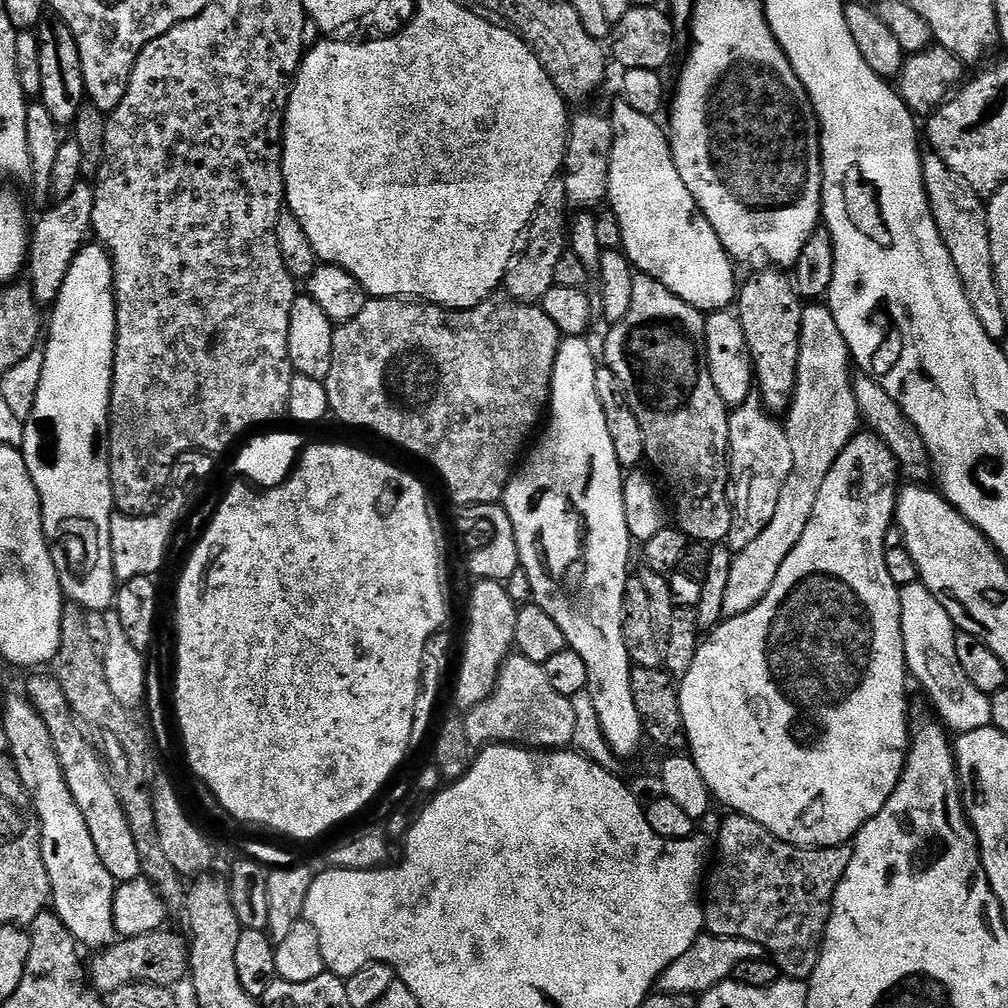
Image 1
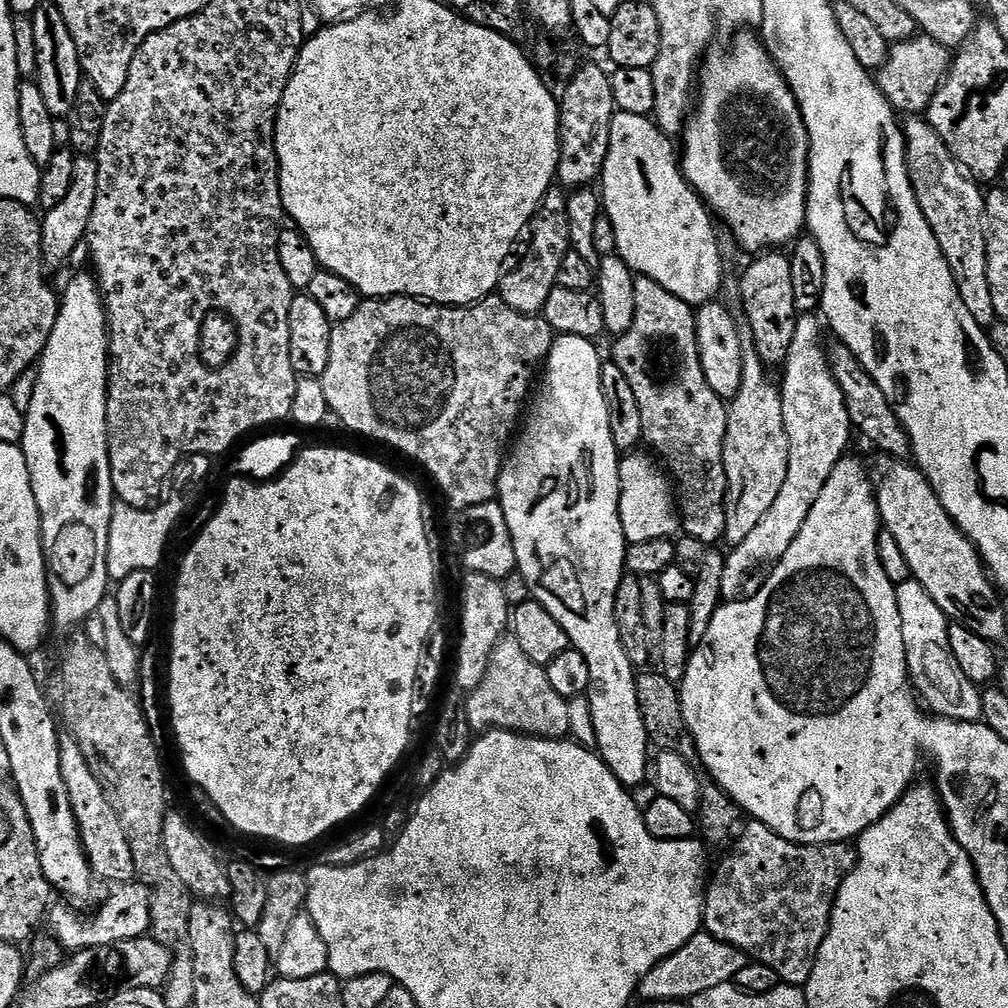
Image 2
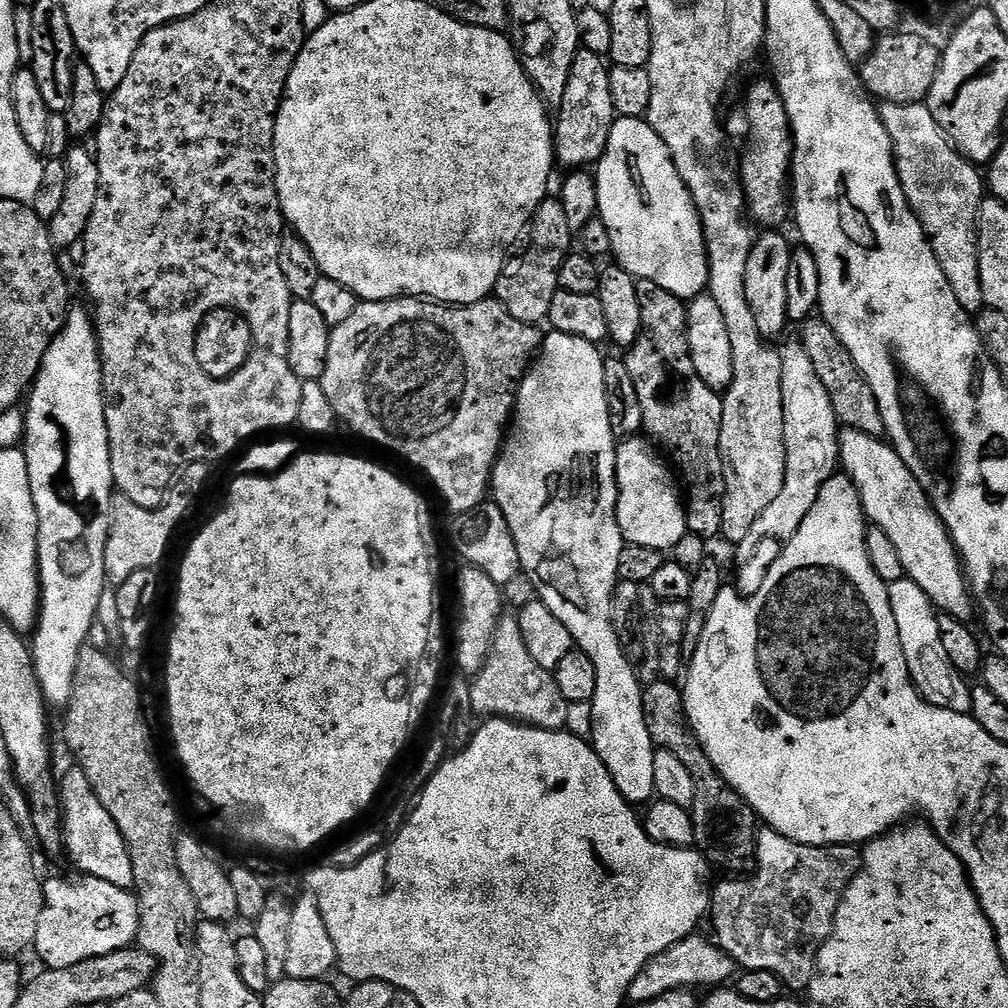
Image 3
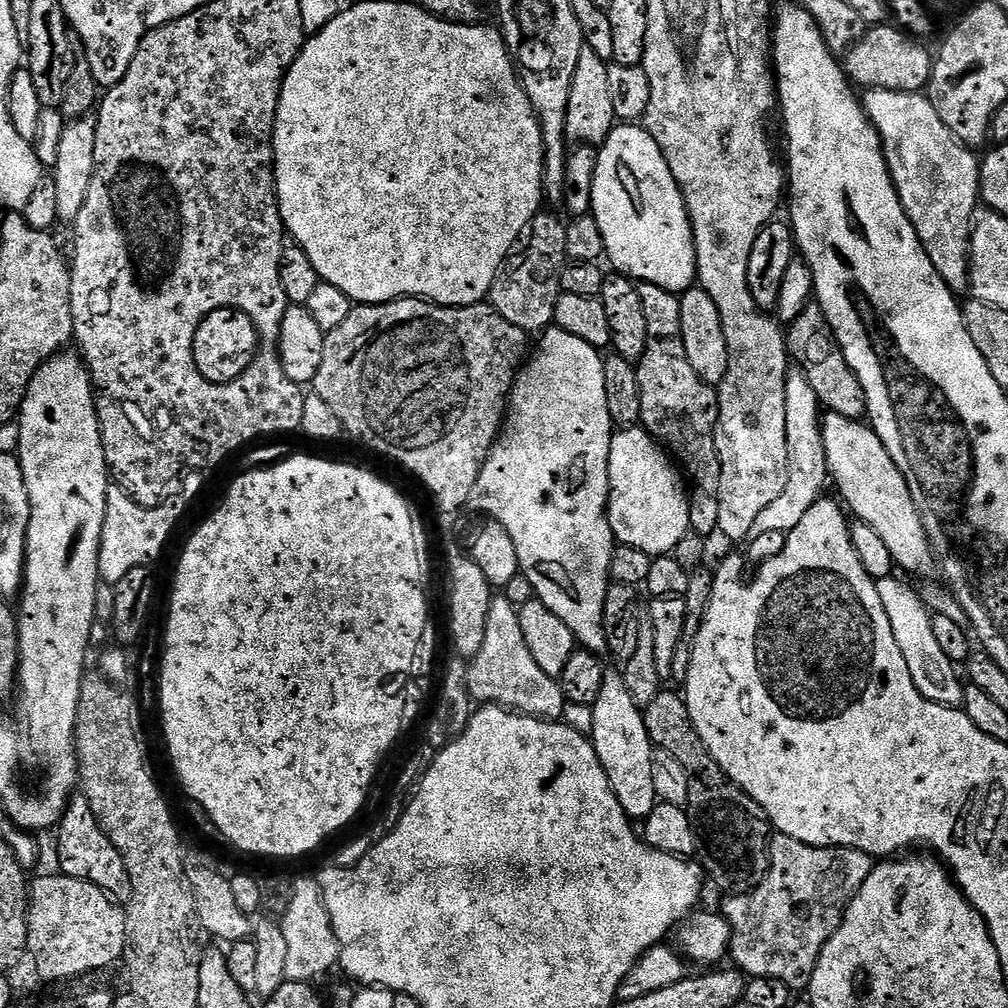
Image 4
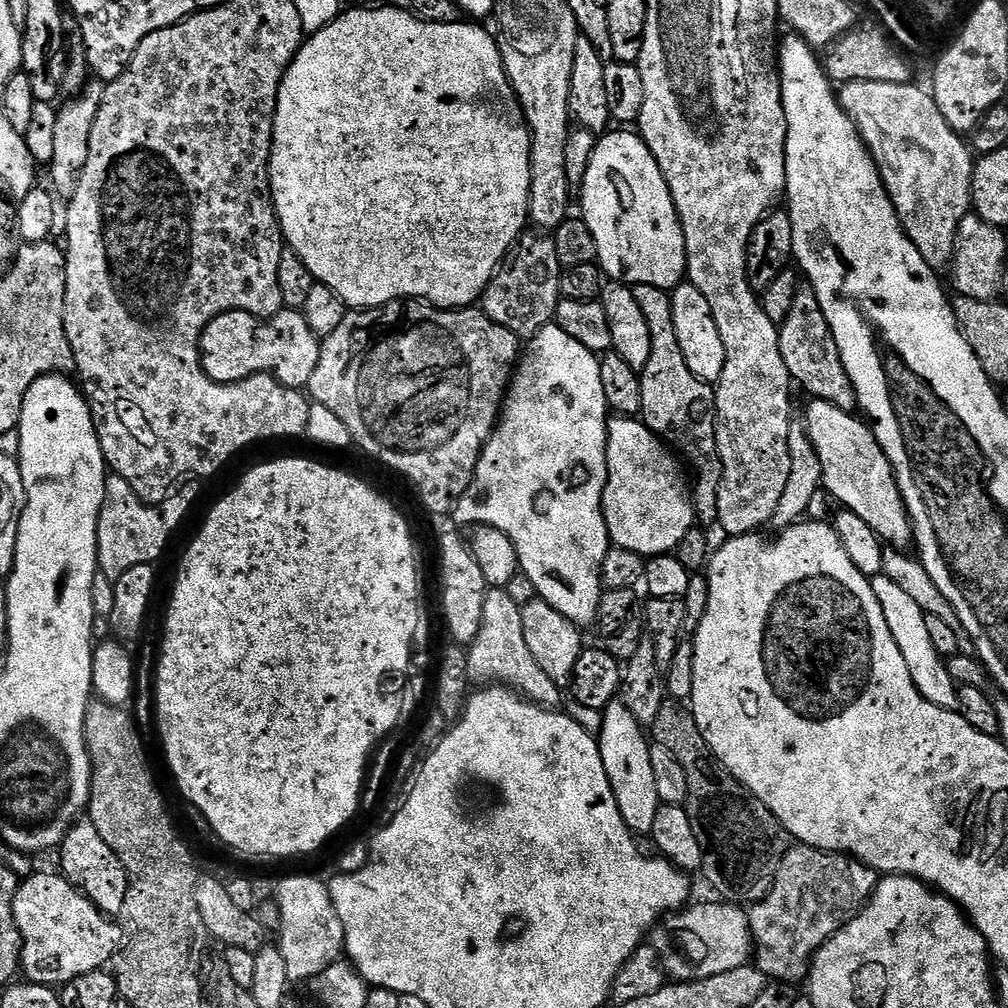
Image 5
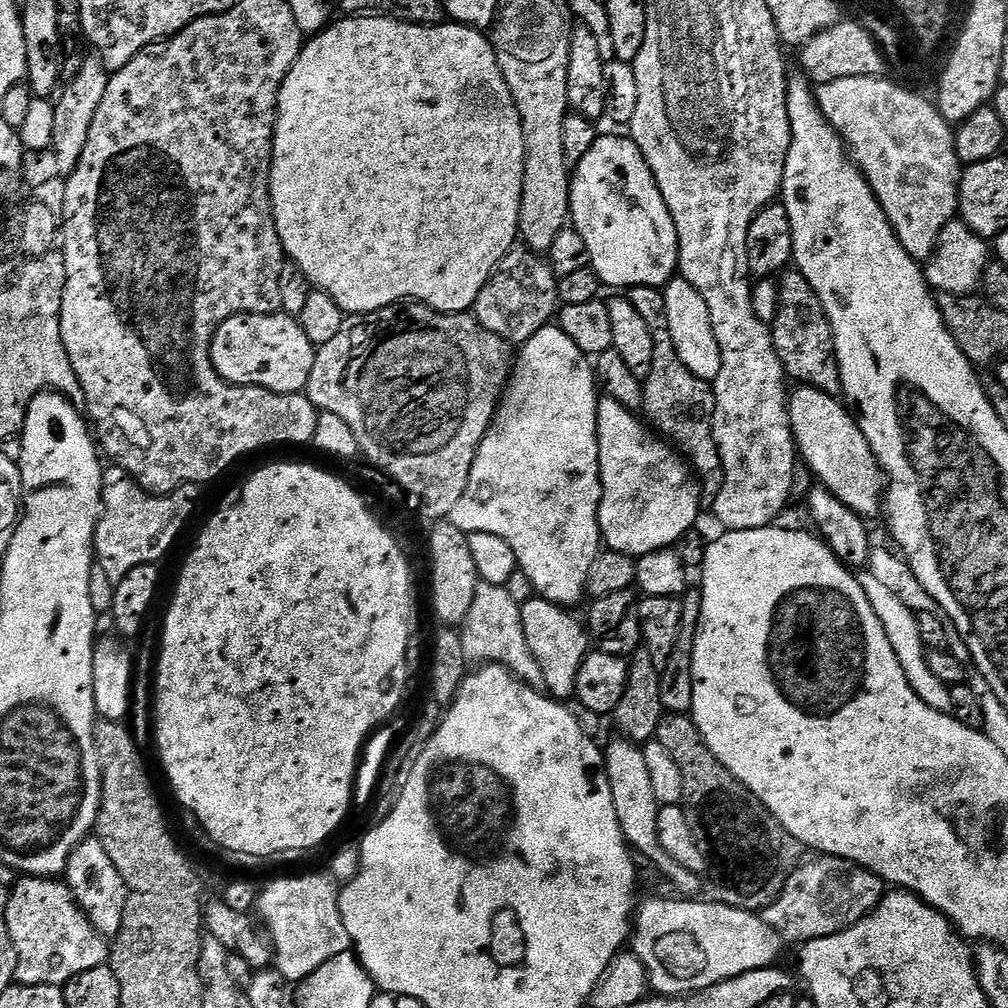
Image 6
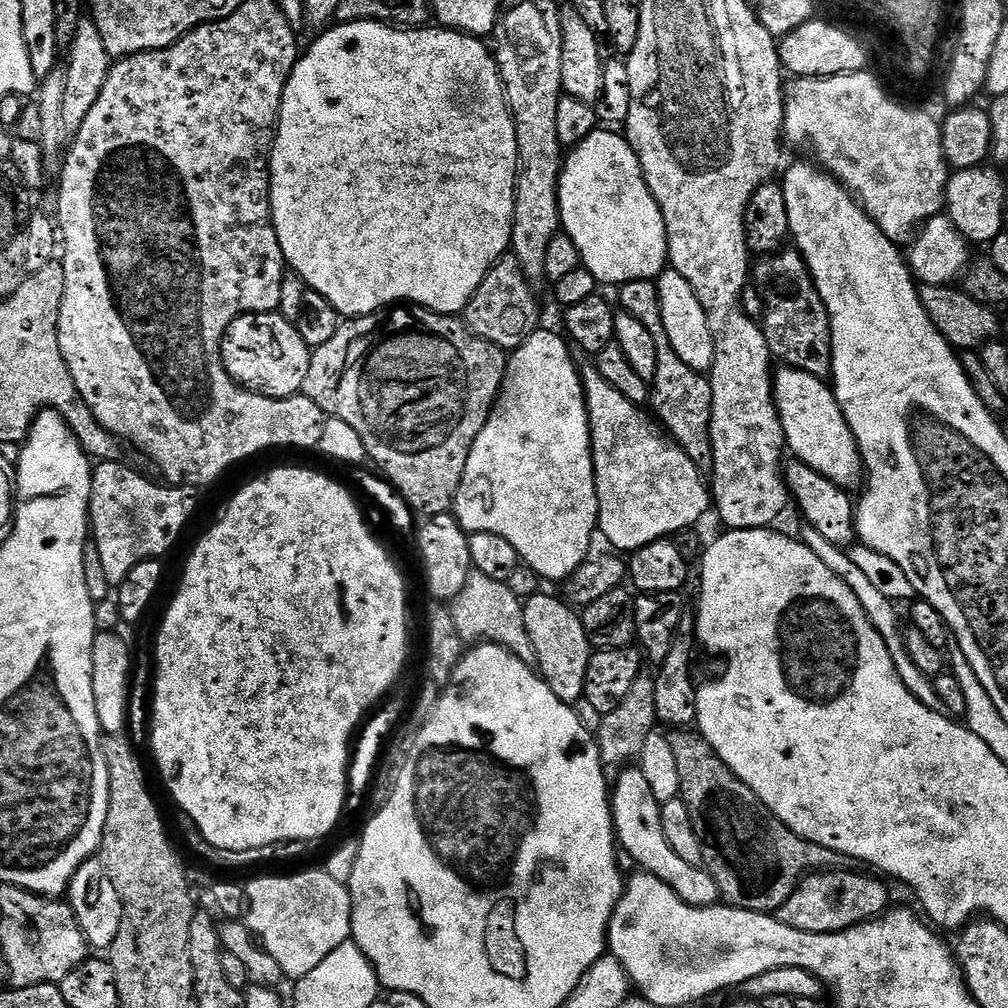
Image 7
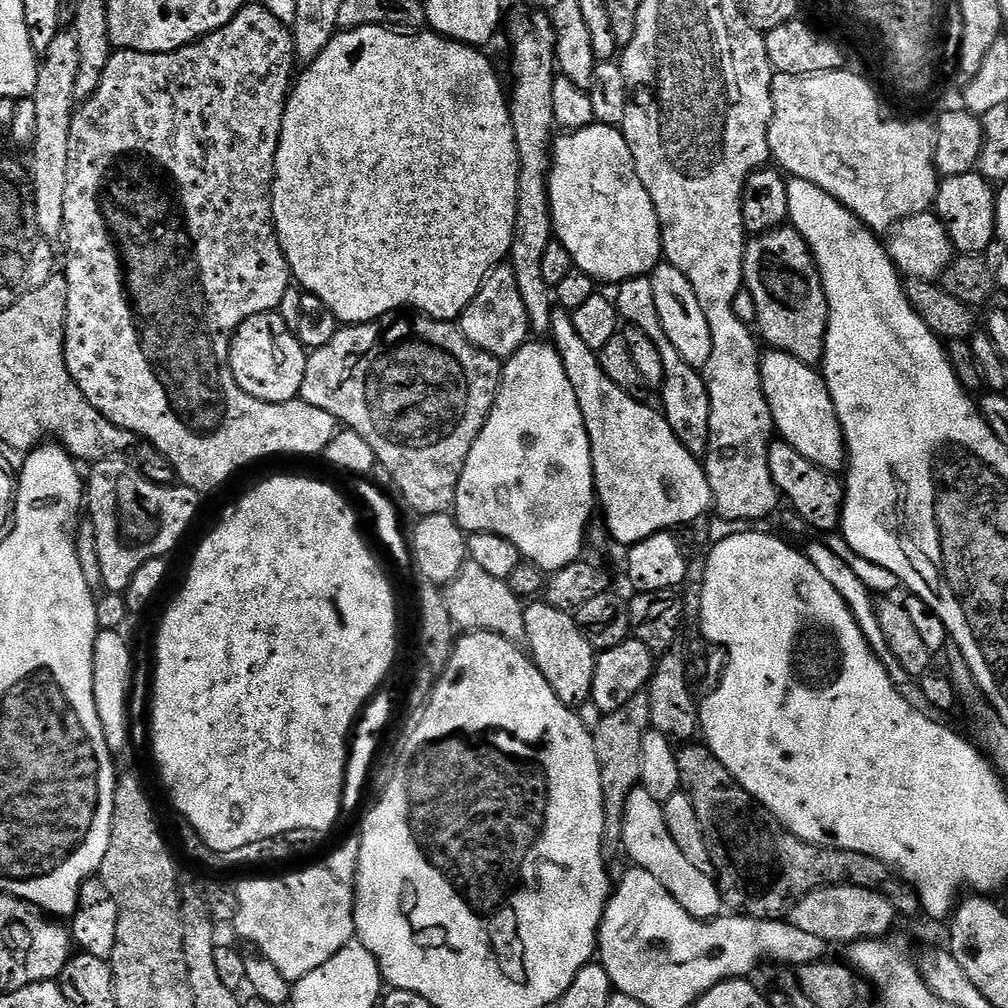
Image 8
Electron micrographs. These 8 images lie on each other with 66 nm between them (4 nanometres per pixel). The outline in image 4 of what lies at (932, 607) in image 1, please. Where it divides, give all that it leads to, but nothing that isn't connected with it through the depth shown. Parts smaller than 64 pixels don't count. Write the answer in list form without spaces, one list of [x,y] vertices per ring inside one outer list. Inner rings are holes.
[[[895,575],[876,581],[878,598],[882,598],[882,606],[886,606],[886,614],[890,617],[890,626],[894,630],[894,638],[902,650],[902,658],[906,658],[906,666],[910,666],[910,678],[914,678],[914,686],[930,702],[941,704],[947,708],[963,709],[964,684],[956,677],[957,665],[946,658],[946,653],[934,634],[932,625],[933,613],[928,612],[924,600],[908,584],[896,580]]]

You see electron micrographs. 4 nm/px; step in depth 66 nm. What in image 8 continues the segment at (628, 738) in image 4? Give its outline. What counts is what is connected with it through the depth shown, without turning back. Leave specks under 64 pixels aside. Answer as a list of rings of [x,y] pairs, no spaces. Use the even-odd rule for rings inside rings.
[[[643,786],[633,788],[632,793],[626,798],[626,810],[622,825],[624,848],[628,851],[631,863],[635,867],[646,870],[666,886],[666,890],[690,914],[699,920],[715,920],[725,911],[724,898],[720,894],[720,886],[712,876],[702,874],[689,862],[682,850],[670,838],[670,830],[666,830],[664,806],[661,801],[653,798]]]

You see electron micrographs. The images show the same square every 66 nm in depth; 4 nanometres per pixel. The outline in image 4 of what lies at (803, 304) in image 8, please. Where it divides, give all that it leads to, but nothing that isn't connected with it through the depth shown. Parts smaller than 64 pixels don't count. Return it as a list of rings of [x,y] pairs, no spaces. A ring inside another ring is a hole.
[[[809,303],[798,318],[789,323],[786,328],[786,339],[791,359],[798,363],[799,371],[806,374],[806,380],[818,394],[821,405],[828,412],[842,414],[842,418],[863,421],[868,414],[866,394],[862,390],[862,382],[850,370],[846,362],[846,354],[836,341],[830,322],[819,304]]]

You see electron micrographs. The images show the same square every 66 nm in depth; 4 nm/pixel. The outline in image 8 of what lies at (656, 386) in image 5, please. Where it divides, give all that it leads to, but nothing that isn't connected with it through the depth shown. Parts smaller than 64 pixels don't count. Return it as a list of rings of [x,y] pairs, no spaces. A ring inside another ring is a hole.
[[[651,275],[639,276],[623,280],[615,289],[614,299],[616,309],[620,312],[621,321],[627,322],[633,328],[640,328],[658,346],[658,354],[662,354],[662,366],[664,367],[664,387],[659,389],[658,396],[664,403],[662,405],[663,416],[670,424],[671,430],[697,458],[703,457],[708,451],[710,442],[710,394],[704,384],[704,377],[697,369],[691,368],[674,350],[674,342],[666,338],[666,330],[662,330],[662,318],[658,318],[658,302],[654,302],[654,286]]]

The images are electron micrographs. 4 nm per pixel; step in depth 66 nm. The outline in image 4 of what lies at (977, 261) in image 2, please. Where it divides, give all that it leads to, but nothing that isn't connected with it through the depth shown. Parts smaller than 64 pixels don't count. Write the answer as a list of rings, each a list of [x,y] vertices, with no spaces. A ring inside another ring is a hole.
[[[869,88],[863,93],[862,103],[868,121],[880,136],[890,178],[898,190],[902,210],[906,210],[922,242],[922,250],[930,254],[934,270],[942,274],[942,282],[946,282],[950,291],[967,293],[972,215],[981,203],[977,153],[963,144],[942,118],[938,118],[938,110],[934,110],[927,95]]]

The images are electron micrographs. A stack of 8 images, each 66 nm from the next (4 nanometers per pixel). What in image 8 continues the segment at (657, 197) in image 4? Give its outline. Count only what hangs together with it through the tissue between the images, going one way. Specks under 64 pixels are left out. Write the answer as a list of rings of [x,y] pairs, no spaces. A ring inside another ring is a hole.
[[[595,123],[588,128],[579,128],[577,132],[557,135],[550,155],[552,171],[548,174],[548,205],[552,211],[552,231],[555,239],[566,246],[573,265],[593,280],[605,280],[611,286],[652,273],[661,263],[664,250],[660,219],[628,155],[626,138],[621,129],[610,124]]]

